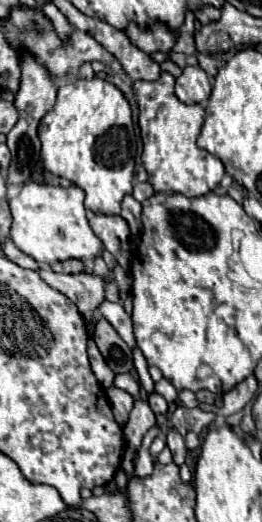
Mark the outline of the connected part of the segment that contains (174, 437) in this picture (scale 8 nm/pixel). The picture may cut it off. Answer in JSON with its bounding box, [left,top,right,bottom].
[167,428,187,466]

